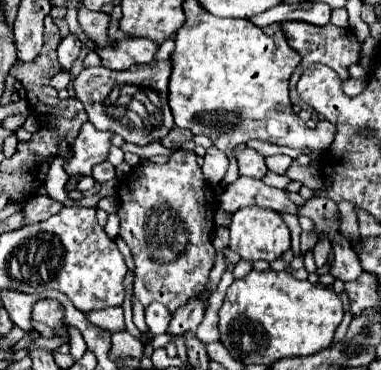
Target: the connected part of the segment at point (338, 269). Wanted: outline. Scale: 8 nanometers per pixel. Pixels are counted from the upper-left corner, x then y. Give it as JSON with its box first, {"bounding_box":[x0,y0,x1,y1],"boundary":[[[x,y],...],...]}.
{"bounding_box":[331,235,363,281],"boundary":[[[335,235],[333,237],[333,253],[335,253],[335,261],[331,265],[333,277],[337,277],[341,281],[355,281],[363,273],[359,257],[353,251],[351,239],[347,239],[343,235]]]}

